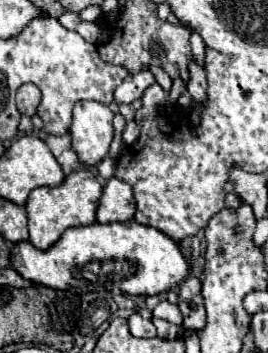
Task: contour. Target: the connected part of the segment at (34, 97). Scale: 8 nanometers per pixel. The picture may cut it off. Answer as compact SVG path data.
M34 83L22 85L16 93L16 107L22 115L28 115L28 117L36 115L36 109L38 109L40 101L42 101L42 93Z

